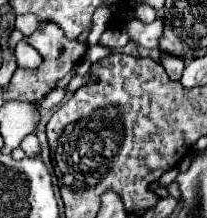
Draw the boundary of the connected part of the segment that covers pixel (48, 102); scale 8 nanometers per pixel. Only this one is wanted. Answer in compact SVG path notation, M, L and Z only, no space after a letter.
M52 90L52 92L50 92L46 98L42 98L40 108L50 110L50 108L54 108L56 104L60 104L60 102L62 102L62 98L64 98L64 90Z

